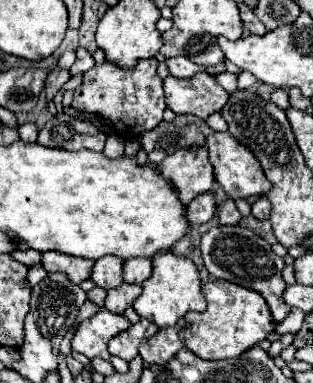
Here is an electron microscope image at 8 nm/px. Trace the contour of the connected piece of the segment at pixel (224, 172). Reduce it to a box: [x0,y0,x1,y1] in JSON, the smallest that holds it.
[207,132,271,200]

